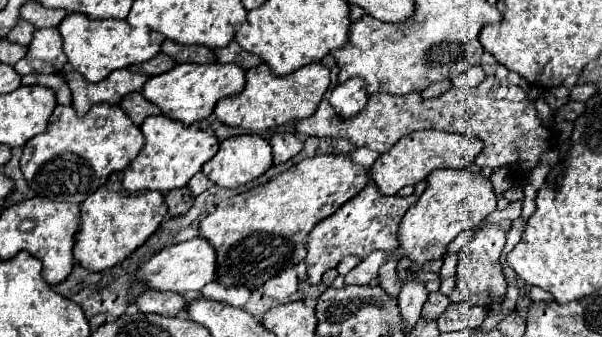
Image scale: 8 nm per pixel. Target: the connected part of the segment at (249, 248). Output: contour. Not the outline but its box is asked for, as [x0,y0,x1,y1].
[199,155,369,289]

